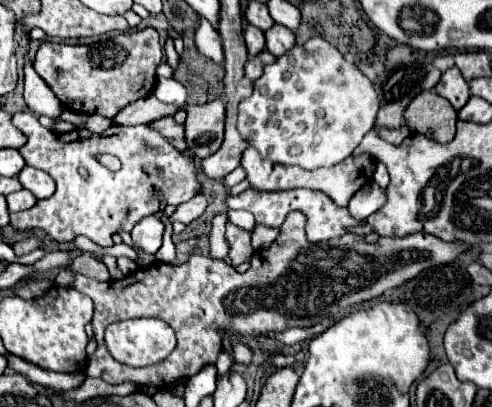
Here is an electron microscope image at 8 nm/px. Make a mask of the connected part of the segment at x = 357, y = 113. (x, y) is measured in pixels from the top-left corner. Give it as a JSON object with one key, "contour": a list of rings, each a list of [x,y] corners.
{"contour":[[[314,36],[302,46],[292,46],[284,56],[276,58],[274,64],[264,66],[262,76],[254,82],[252,96],[238,104],[238,132],[252,148],[260,152],[264,160],[282,166],[316,170],[322,166],[334,166],[352,154],[364,134],[374,128],[378,106],[380,102],[376,90],[358,66],[346,62],[334,44],[326,42],[322,36]]]}

